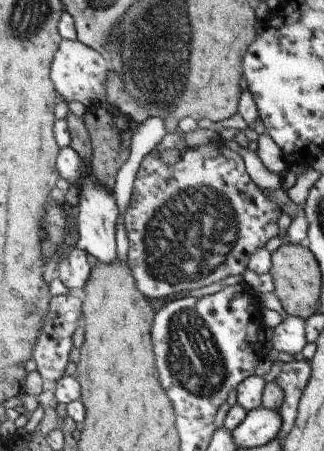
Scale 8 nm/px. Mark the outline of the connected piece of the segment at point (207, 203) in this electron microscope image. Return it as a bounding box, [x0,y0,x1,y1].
[124,136,281,300]

